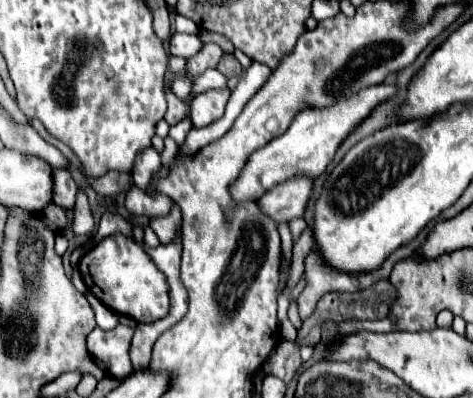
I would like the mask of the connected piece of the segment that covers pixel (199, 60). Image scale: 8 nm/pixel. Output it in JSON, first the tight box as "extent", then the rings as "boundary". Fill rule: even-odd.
{"extent":[187,43,223,79],"boundary":[[[217,43],[203,45],[203,49],[195,57],[191,57],[189,63],[187,63],[187,75],[189,75],[189,79],[195,77],[195,75],[199,75],[199,73],[203,73],[209,67],[217,67],[217,63],[221,61],[221,57],[223,57],[223,49]]]}

